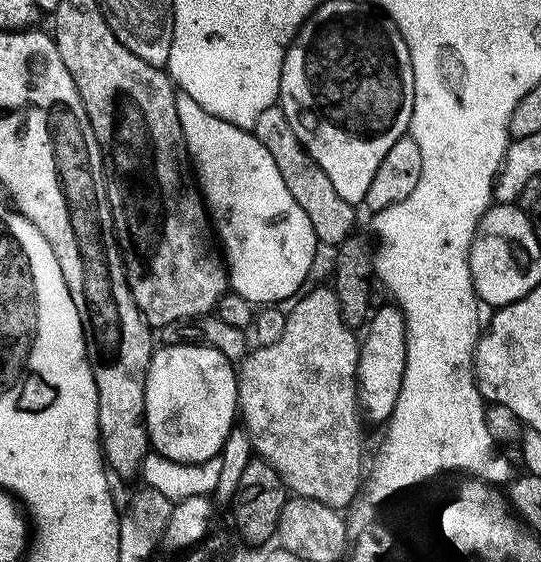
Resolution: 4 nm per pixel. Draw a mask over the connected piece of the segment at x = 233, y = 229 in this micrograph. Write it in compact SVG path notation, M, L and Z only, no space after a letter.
M178 92L175 96L175 112L179 112L179 128L183 128L191 166L216 237L223 247L232 293L258 304L281 304L284 298L292 299L302 289L300 286L313 266L319 243L311 228L311 220L307 220L307 212L303 212L303 208L295 204L295 196L287 192L287 184L283 184L283 176L279 176L279 168L275 168L267 148L263 148L246 127L236 126L207 112L203 104L195 104L195 100L186 94Z

